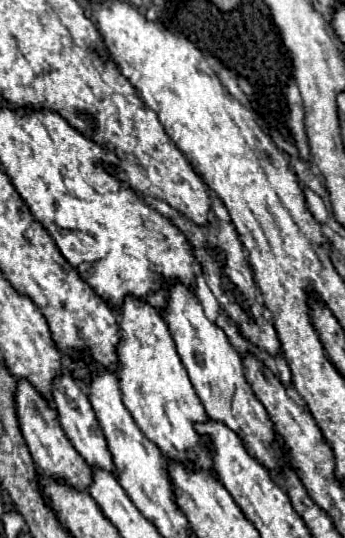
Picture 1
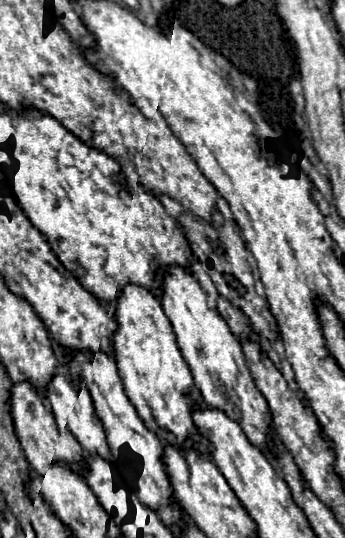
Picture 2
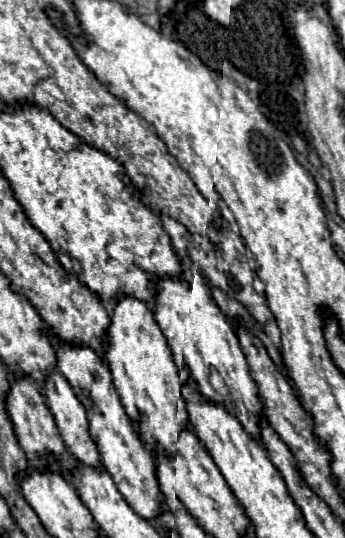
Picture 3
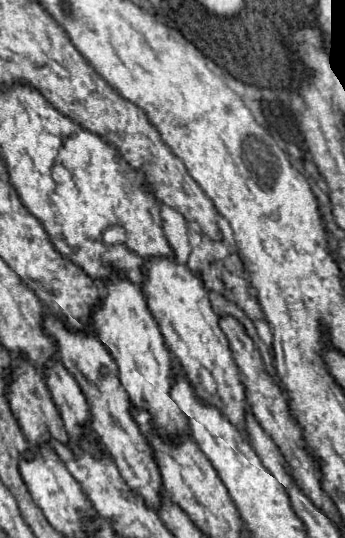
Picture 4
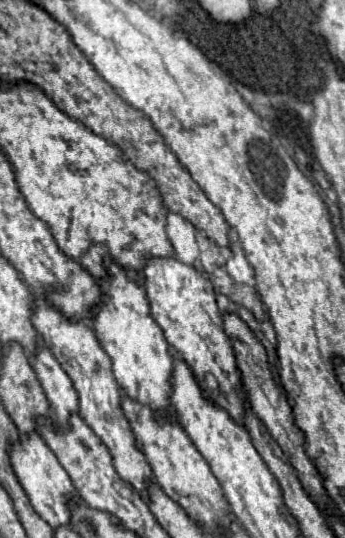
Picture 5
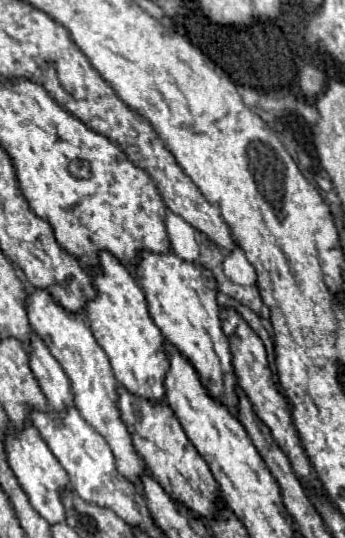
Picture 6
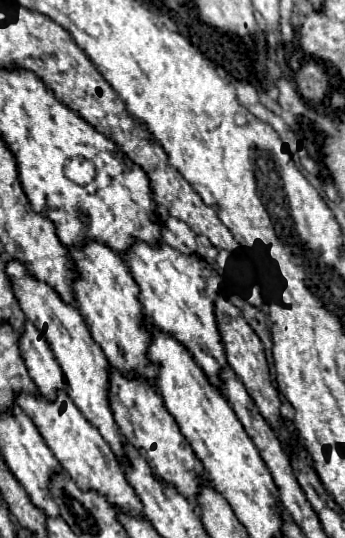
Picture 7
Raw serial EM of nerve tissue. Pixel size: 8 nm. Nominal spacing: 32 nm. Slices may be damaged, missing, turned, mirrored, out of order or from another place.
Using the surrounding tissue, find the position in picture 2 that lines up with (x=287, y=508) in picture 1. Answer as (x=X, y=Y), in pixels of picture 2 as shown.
(x=289, y=501)

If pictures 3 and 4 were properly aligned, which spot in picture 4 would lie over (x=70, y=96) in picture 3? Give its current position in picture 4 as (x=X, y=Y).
(x=65, y=83)

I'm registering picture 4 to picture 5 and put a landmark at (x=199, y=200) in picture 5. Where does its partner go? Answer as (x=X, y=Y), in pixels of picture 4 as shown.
(x=193, y=196)

